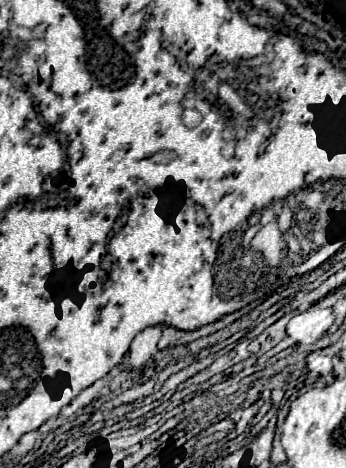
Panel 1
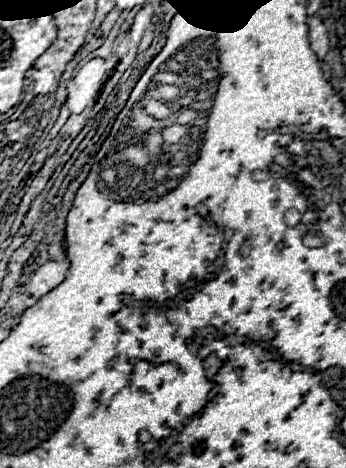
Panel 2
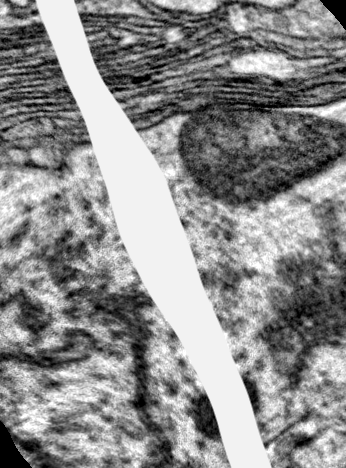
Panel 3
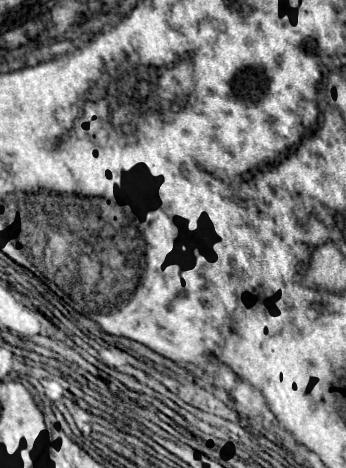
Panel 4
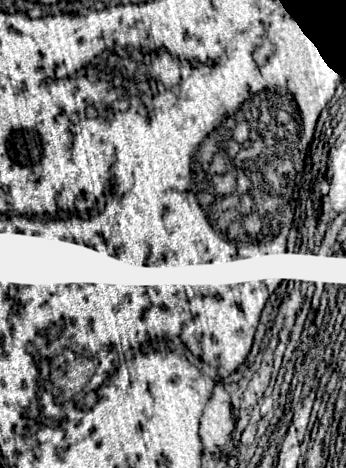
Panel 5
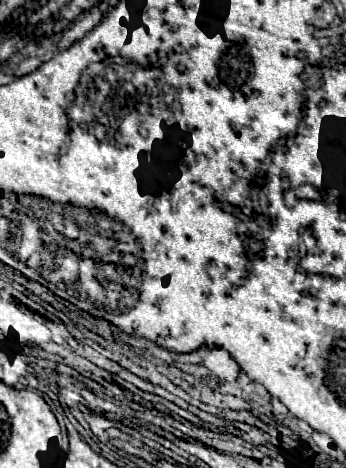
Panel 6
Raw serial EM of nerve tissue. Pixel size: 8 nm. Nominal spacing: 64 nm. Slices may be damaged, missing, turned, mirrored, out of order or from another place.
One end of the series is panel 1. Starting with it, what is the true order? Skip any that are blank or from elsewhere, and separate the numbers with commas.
1, 2, 6, 3, 4, 5

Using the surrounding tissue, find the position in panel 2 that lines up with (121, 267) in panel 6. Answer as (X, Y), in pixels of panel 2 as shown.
(139, 184)

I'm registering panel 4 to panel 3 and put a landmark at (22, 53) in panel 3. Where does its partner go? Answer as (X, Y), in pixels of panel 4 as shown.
(135, 454)

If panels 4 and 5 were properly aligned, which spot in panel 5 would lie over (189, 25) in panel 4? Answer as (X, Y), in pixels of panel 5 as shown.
(27, 60)

